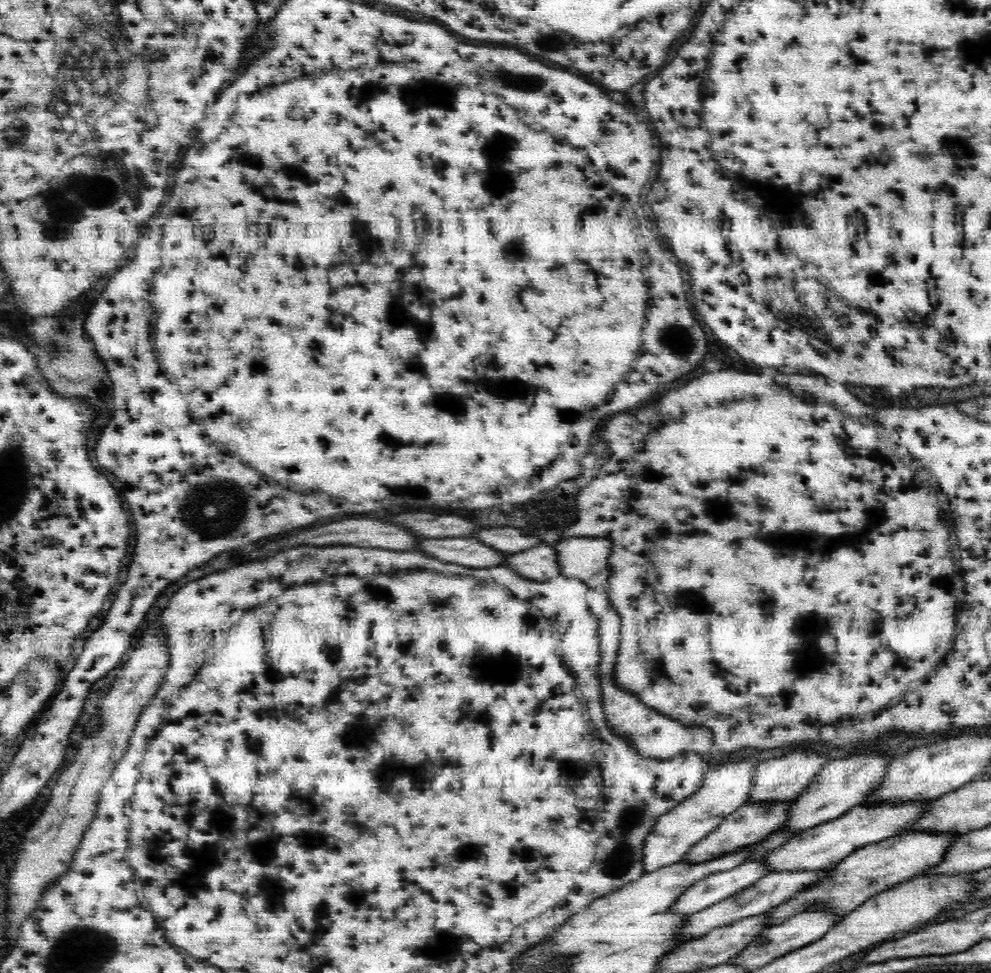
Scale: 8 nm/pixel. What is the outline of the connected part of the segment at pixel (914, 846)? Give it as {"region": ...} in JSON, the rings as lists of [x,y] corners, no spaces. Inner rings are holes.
{"region":[[[920,831],[919,833],[902,833],[874,844],[864,845],[834,866],[834,870],[830,872],[830,876],[826,880],[816,882],[814,886],[806,888],[804,892],[798,892],[796,896],[792,896],[788,902],[768,910],[766,912],[768,926],[780,924],[798,911],[803,911],[812,905],[826,909],[826,911],[838,915],[838,918],[842,918],[875,894],[880,894],[904,881],[909,881],[928,868],[940,865],[943,862],[944,854],[960,835],[958,833]]]}

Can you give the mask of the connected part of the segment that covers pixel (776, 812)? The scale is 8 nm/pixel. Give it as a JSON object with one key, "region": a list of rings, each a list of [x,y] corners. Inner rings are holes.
{"region":[[[746,802],[736,812],[722,821],[722,824],[707,834],[700,842],[697,842],[684,856],[684,862],[698,864],[698,862],[708,862],[708,859],[718,858],[724,853],[741,849],[743,846],[753,845],[756,841],[763,839],[776,829],[780,829],[788,820],[788,812],[791,810],[793,802],[766,802],[753,803]]]}

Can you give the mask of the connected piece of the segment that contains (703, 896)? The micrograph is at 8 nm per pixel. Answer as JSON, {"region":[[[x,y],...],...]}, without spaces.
{"region":[[[764,860],[746,862],[724,872],[710,874],[690,886],[670,908],[670,913],[690,915],[708,908],[738,894],[744,888],[756,884],[760,878],[764,878],[770,871],[766,869]]]}

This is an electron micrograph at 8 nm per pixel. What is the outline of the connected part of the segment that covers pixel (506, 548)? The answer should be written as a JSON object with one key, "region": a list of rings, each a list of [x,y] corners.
{"region":[[[490,528],[490,530],[480,530],[476,534],[478,540],[482,540],[488,546],[494,546],[502,552],[520,552],[530,546],[542,544],[538,536],[528,536],[518,528]]]}

